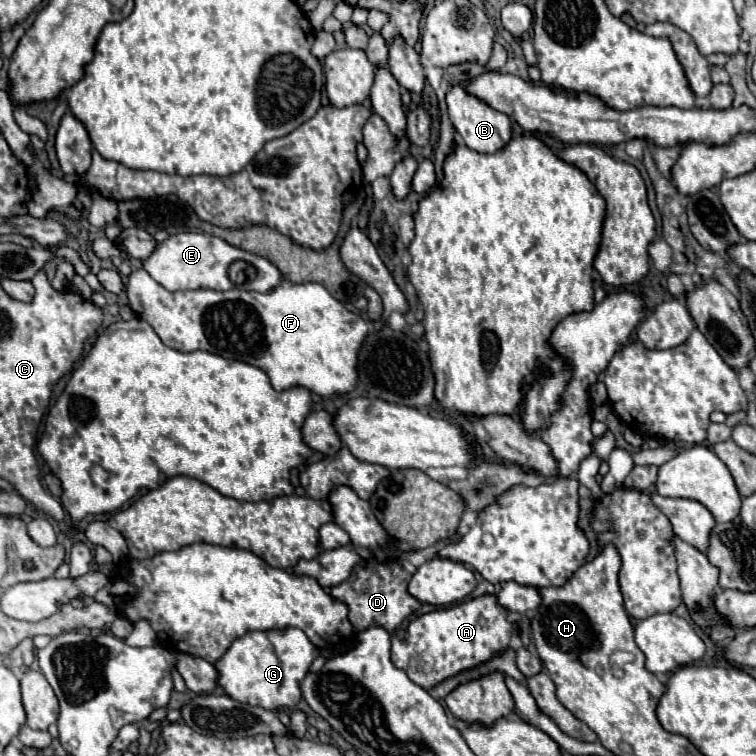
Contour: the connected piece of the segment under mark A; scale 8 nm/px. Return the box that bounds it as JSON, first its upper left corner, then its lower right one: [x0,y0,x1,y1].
[391,595,521,689]

